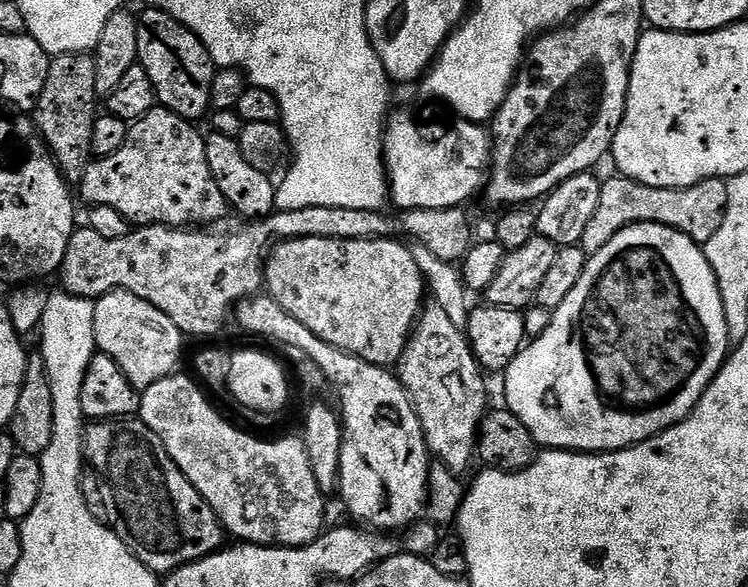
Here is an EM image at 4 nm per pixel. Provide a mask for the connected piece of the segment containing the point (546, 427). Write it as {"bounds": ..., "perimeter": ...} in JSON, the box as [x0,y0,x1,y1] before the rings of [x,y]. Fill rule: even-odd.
{"bounds":[503,224,730,452],"perimeter":[[[635,224],[626,230],[622,230],[618,234],[614,234],[614,238],[610,238],[610,242],[606,242],[606,246],[602,246],[602,250],[598,250],[598,254],[588,257],[588,265],[586,270],[582,270],[582,278],[578,278],[578,286],[574,286],[574,290],[570,290],[570,295],[566,297],[566,302],[562,302],[562,306],[558,306],[552,312],[552,321],[550,326],[546,326],[546,334],[542,334],[537,340],[525,343],[519,354],[510,362],[510,366],[503,373],[504,379],[504,400],[509,412],[512,412],[522,422],[522,426],[526,426],[526,430],[530,430],[530,434],[535,438],[537,445],[543,446],[548,450],[563,450],[566,452],[617,452],[623,448],[632,448],[636,444],[641,444],[649,440],[651,436],[657,436],[660,432],[665,432],[668,428],[672,428],[678,422],[682,422],[692,413],[696,403],[702,398],[702,394],[710,386],[710,382],[720,372],[720,368],[724,364],[726,357],[730,352],[730,341],[728,338],[728,327],[726,326],[726,314],[722,306],[722,294],[718,290],[718,282],[714,270],[710,266],[710,262],[706,258],[703,247],[691,240],[686,234],[682,234],[678,230],[674,230],[670,226],[662,226],[661,224]]]}

